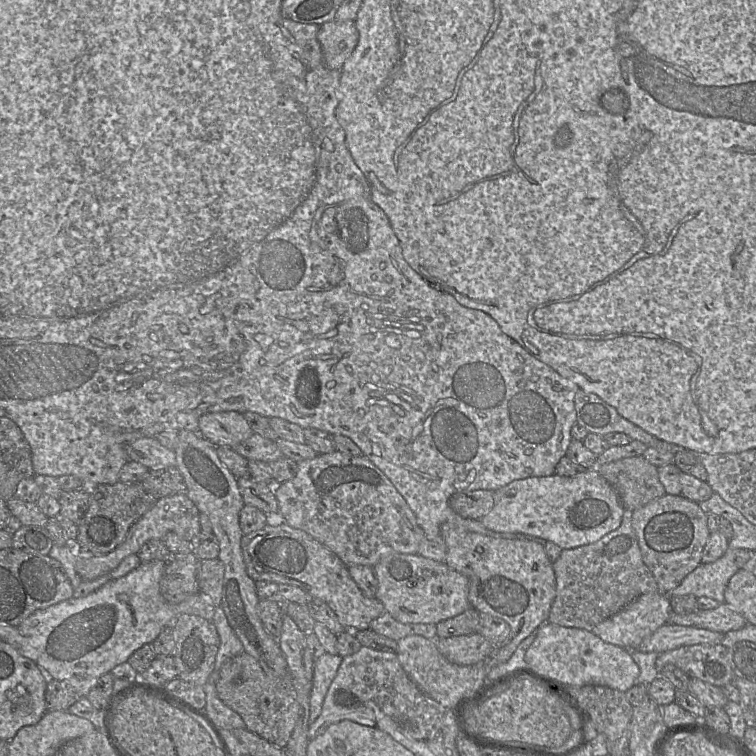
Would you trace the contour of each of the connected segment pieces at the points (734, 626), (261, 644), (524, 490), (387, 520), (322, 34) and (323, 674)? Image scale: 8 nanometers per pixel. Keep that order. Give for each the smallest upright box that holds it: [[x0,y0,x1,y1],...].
[[667,603,748,634],[174,430,290,677],[480,468,624,549],[273,451,426,567],[318,20,359,70],[309,654,343,726]]

